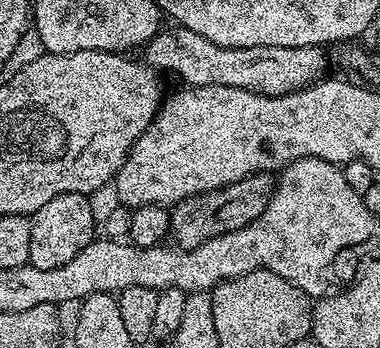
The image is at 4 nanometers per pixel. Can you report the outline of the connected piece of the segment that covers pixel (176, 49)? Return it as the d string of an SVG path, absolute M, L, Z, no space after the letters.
M179 25L161 30L142 48L143 62L156 68L157 72L169 71L181 79L181 84L189 87L205 87L206 85L230 85L234 89L246 89L263 95L285 95L301 91L312 83L319 83L325 78L328 67L328 55L324 47L223 47L214 45L202 37L202 33L194 33L194 29L186 29Z

